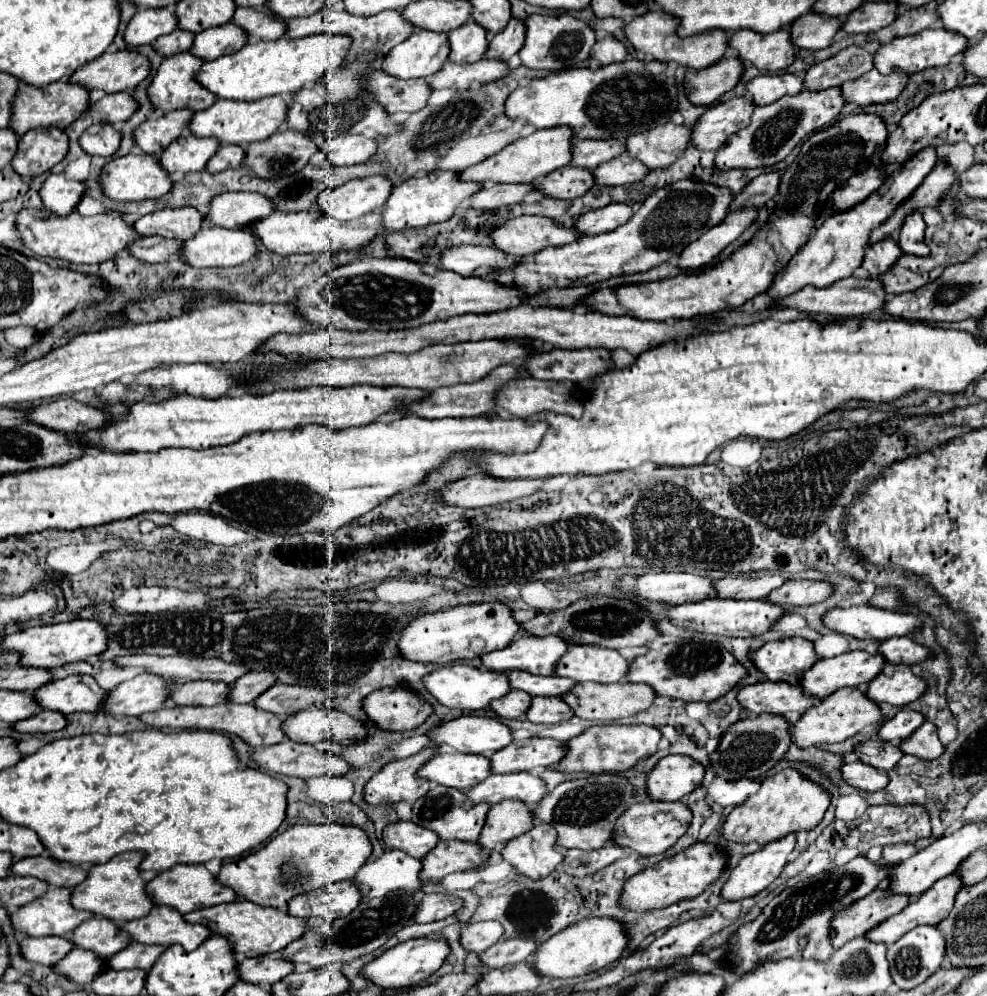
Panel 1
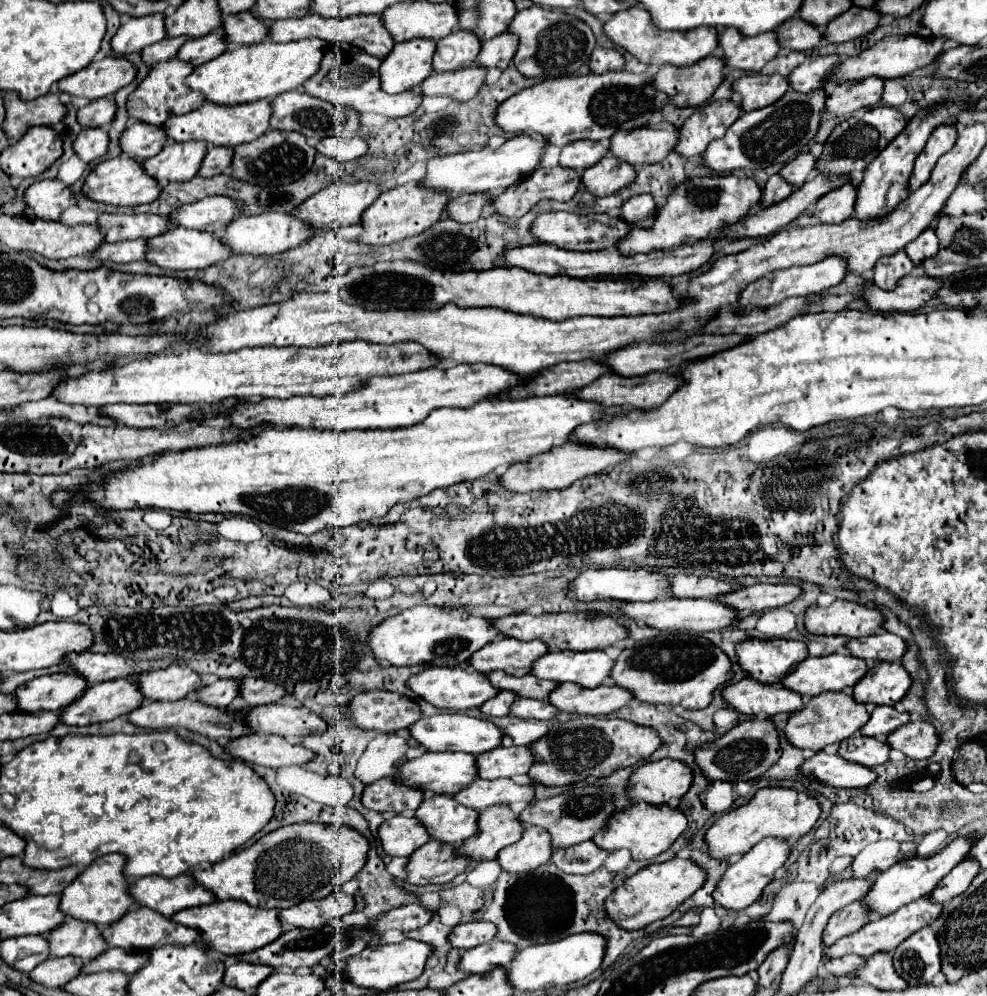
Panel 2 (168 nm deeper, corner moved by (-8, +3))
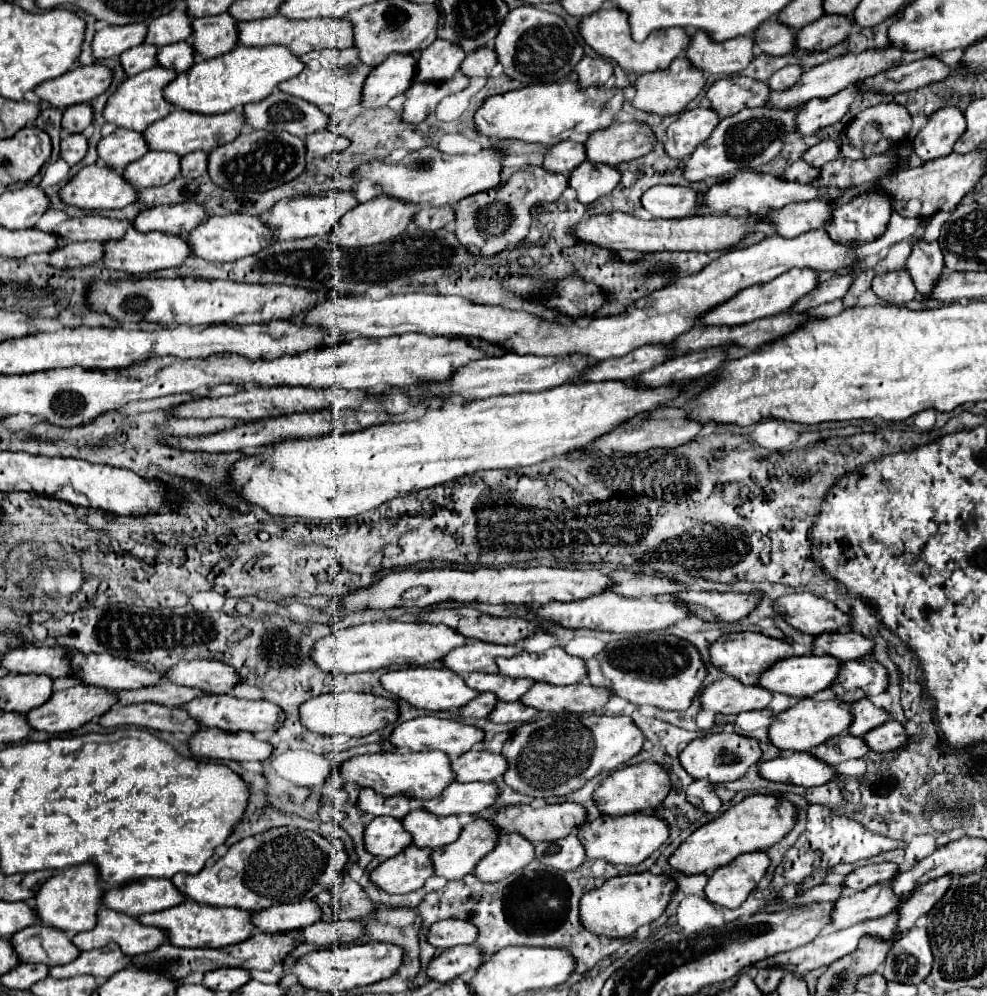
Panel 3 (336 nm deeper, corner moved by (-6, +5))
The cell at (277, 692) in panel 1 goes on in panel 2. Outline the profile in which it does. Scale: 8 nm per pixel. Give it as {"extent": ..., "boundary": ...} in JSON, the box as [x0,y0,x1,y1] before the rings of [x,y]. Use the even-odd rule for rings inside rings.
{"extent":[240,677,292,707],"boundary":[[[252,677],[242,679],[240,697],[246,701],[248,707],[272,705],[286,695],[292,695],[292,693],[288,693],[288,689],[284,689],[278,683],[272,683],[272,681],[266,681],[266,679],[252,679]]]}

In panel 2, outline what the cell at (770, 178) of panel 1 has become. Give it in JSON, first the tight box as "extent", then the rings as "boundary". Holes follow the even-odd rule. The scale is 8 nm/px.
{"extent":[778,153,816,189],"boundary":[[[802,153],[802,155],[798,155],[794,161],[786,163],[786,165],[778,171],[778,175],[780,175],[782,179],[786,179],[794,189],[800,189],[800,185],[804,185],[804,181],[812,175],[812,171],[814,171],[814,161],[816,161],[816,157],[814,157],[812,153]]]}

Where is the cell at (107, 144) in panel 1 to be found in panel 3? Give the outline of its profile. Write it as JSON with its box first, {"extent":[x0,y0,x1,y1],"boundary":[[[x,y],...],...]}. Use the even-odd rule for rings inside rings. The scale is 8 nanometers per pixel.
{"extent":[60,135,88,167],"boundary":[[[64,135],[60,143],[60,159],[64,159],[72,167],[86,155],[86,149],[88,143],[84,135]]]}

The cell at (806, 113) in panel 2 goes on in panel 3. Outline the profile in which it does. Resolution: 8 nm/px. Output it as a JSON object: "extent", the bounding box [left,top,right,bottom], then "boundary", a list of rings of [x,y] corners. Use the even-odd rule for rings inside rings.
{"extent":[682,109,796,183],"boundary":[[[744,109],[738,115],[732,115],[728,119],[722,119],[712,135],[696,147],[696,151],[686,159],[682,177],[690,183],[704,181],[708,177],[722,177],[736,173],[740,169],[756,169],[768,161],[772,161],[784,145],[784,139],[788,135],[794,135],[794,119],[796,109],[792,111],[780,111],[780,109]]]}

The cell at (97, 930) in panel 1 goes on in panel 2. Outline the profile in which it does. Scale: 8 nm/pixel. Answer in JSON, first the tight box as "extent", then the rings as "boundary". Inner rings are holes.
{"extent":[50,919,108,961],"boundary":[[[68,919],[64,925],[54,929],[50,935],[50,957],[82,957],[84,961],[92,961],[102,955],[108,945],[104,941],[98,925]]]}

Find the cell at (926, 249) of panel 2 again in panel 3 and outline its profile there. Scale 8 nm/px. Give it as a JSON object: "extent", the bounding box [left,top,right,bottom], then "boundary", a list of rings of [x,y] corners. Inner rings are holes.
{"extent":[906,241,944,297],"boundary":[[[918,241],[912,247],[912,253],[906,263],[906,271],[910,273],[918,293],[924,297],[930,297],[934,285],[944,273],[944,257],[938,243]]]}

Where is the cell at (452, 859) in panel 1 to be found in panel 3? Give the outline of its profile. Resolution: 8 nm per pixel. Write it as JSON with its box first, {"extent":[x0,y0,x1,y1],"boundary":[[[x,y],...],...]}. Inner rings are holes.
{"extent":[370,845,434,895],"boundary":[[[410,845],[396,857],[382,861],[370,873],[370,879],[378,889],[402,895],[420,889],[432,875],[434,867],[430,863],[430,851],[422,851],[420,847]]]}

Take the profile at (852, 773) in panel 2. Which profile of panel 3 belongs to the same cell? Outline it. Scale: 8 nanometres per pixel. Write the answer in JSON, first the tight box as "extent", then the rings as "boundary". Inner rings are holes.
{"extent":[758,753,836,785],"boundary":[[[792,753],[790,757],[776,757],[758,763],[758,775],[766,781],[780,781],[792,785],[824,785],[836,777],[836,773],[810,753]]]}

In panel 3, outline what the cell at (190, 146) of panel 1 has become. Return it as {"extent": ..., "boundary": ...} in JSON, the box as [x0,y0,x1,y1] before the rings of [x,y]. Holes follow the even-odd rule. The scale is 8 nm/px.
{"extent":[122,151,180,191],"boundary":[[[148,151],[122,171],[122,177],[136,191],[166,185],[176,175],[180,175],[180,159],[178,155],[166,155],[166,151]]]}

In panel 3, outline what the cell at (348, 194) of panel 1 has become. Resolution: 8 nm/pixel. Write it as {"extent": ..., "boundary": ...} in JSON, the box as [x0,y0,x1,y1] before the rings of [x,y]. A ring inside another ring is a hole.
{"extent":[266,191,358,239],"boundary":[[[328,191],[322,195],[306,195],[306,197],[294,197],[294,199],[282,199],[278,201],[266,219],[268,229],[272,231],[272,235],[276,239],[304,239],[304,237],[312,237],[318,235],[322,239],[326,239],[326,235],[330,235],[330,231],[340,223],[342,215],[346,211],[350,211],[350,207],[358,205],[358,201],[354,199],[354,195],[342,193],[342,191]]]}

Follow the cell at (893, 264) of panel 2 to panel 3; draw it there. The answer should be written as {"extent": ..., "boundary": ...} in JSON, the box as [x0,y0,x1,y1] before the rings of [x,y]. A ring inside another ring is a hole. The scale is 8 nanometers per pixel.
{"extent":[872,271,916,305],"boundary":[[[894,271],[894,273],[878,275],[872,281],[872,291],[876,293],[878,299],[892,305],[904,305],[916,297],[916,287],[908,271]]]}

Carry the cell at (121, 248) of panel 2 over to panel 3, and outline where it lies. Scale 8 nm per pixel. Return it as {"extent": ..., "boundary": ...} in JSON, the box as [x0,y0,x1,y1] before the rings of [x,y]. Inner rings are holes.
{"extent":[48,241,102,269],"boundary":[[[82,241],[82,243],[66,243],[50,253],[48,265],[56,269],[70,269],[70,267],[84,267],[100,261],[102,257],[102,243],[98,241]]]}

